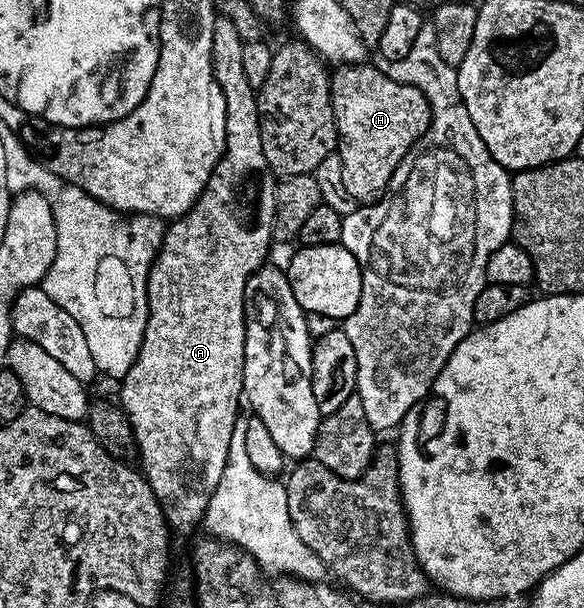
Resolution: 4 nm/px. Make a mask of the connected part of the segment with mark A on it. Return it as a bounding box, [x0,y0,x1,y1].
[120,16,276,531]

